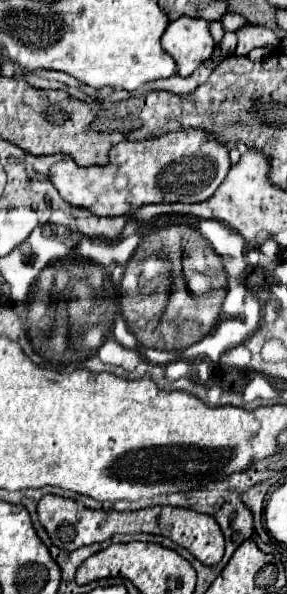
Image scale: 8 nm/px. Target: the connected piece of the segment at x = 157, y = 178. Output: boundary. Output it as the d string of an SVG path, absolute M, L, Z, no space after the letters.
M208 130L166 132L144 142L118 142L108 152L108 164L80 168L64 158L50 168L50 180L74 208L88 208L96 216L128 216L144 204L204 202L224 182L230 170L230 150Z

